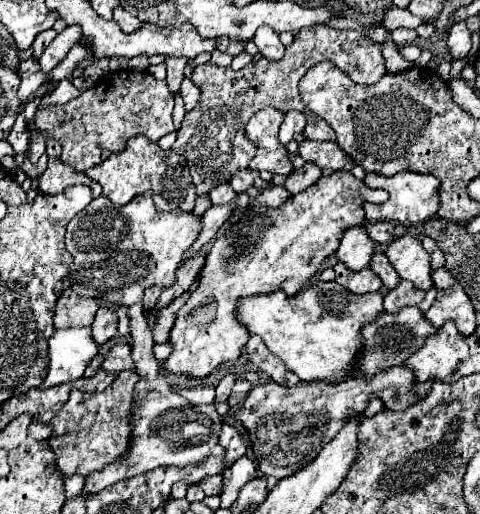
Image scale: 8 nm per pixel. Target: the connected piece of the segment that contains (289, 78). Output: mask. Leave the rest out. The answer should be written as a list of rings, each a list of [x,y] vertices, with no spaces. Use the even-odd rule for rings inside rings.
[[[325,24],[299,30],[295,42],[285,50],[285,56],[281,60],[261,58],[257,64],[249,64],[241,70],[231,70],[229,66],[219,68],[207,62],[193,70],[191,80],[201,88],[201,100],[191,112],[185,114],[171,150],[187,160],[197,196],[207,196],[213,186],[227,182],[233,170],[237,172],[237,162],[233,164],[233,160],[221,158],[239,158],[239,144],[245,144],[245,124],[257,110],[271,106],[285,114],[295,108],[301,108],[301,112],[309,112],[301,102],[297,84],[311,66],[323,60],[333,62],[349,78],[361,84],[375,84],[387,72],[379,43],[355,34],[353,30],[335,30]]]

